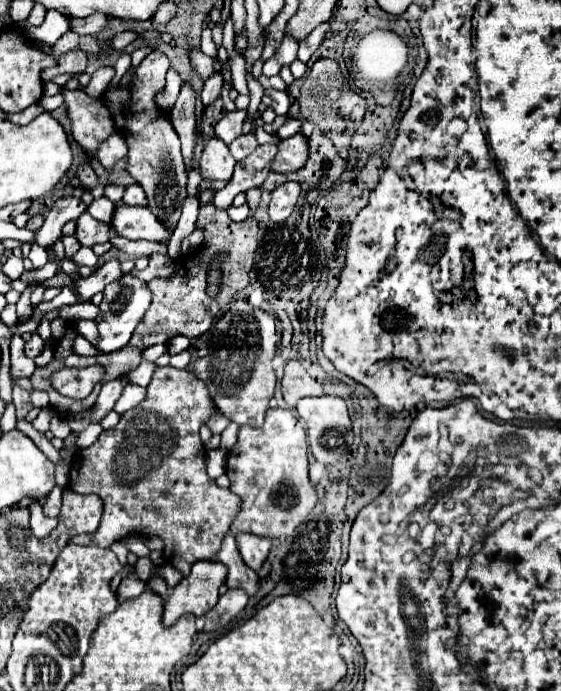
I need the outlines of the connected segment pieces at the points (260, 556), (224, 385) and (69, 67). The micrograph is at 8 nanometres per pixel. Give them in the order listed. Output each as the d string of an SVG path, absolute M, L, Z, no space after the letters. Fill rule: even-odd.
M240 532L236 536L236 542L238 542L238 550L240 550L246 566L250 566L252 570L260 570L262 562L266 560L266 556L270 552L272 540L264 538L264 536L254 536L254 534L248 534L248 532Z
M246 306L244 310L226 310L210 330L210 352L204 358L198 358L196 362L188 364L186 370L194 372L206 384L216 408L226 418L230 418L238 426L242 426L242 424L262 426L264 414L268 410L268 402L276 388L276 374L274 374L270 360L274 358L274 354L278 350L278 342L280 342L280 334L276 330L276 320L270 312L252 308L252 306Z
M72 50L62 54L56 64L45 69L41 73L41 78L44 82L49 82L58 74L66 74L66 72L84 72L86 68L86 52L84 50Z

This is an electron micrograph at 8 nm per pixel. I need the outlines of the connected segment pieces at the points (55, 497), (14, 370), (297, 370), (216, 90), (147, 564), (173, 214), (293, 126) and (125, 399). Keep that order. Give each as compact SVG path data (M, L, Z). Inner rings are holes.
M56 486L54 492L50 492L50 496L44 500L42 508L44 508L44 516L56 518L60 514L60 506L62 506L62 488Z
M14 334L14 338L12 338L10 354L12 354L12 366L10 366L12 380L32 376L32 372L36 370L36 364L34 364L34 360L26 358L26 354L24 354L24 340L18 334Z
M288 362L284 368L284 378L282 378L282 396L290 408L298 404L300 398L304 396L322 396L322 384L318 384L310 374L302 368L302 364Z
M212 74L206 82L204 82L204 90L202 90L202 104L208 108L218 96L220 96L220 90L222 90L222 84L224 84L224 78L222 74Z
M138 558L138 562L136 562L136 574L138 574L138 578L140 580L144 580L146 584L148 584L148 580L150 580L150 570L154 568L154 564L150 562L150 558Z
M154 50L132 70L128 84L106 90L102 96L102 102L110 110L118 132L126 138L126 144L128 144L126 170L144 188L148 198L148 208L158 218L162 218L170 230L174 230L180 218L182 202L186 198L188 172L180 152L178 134L174 132L174 126L170 124L170 120L166 120L166 116L170 114L170 108L162 108L156 104L156 94L166 84L164 76L168 68L170 68L168 56L160 50Z
M288 118L280 128L278 128L278 138L290 138L290 136L294 136L294 134L298 134L300 132L300 126L302 126L302 122L300 120L296 120L296 118Z
M126 384L122 396L118 398L118 402L116 402L116 406L114 406L114 412L124 414L126 410L138 406L144 398L146 398L146 388L138 386L138 384Z

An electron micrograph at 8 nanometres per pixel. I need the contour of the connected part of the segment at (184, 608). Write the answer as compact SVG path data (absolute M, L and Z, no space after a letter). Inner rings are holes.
M202 560L192 566L188 578L172 590L172 594L164 600L164 626L172 626L184 614L204 616L218 602L218 590L226 580L226 566L220 562Z

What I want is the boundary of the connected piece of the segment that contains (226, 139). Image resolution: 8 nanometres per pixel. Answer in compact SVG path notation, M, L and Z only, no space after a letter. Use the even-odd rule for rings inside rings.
M230 112L226 114L218 124L216 124L216 138L220 138L224 144L232 144L240 134L242 134L242 124L244 124L246 112Z

